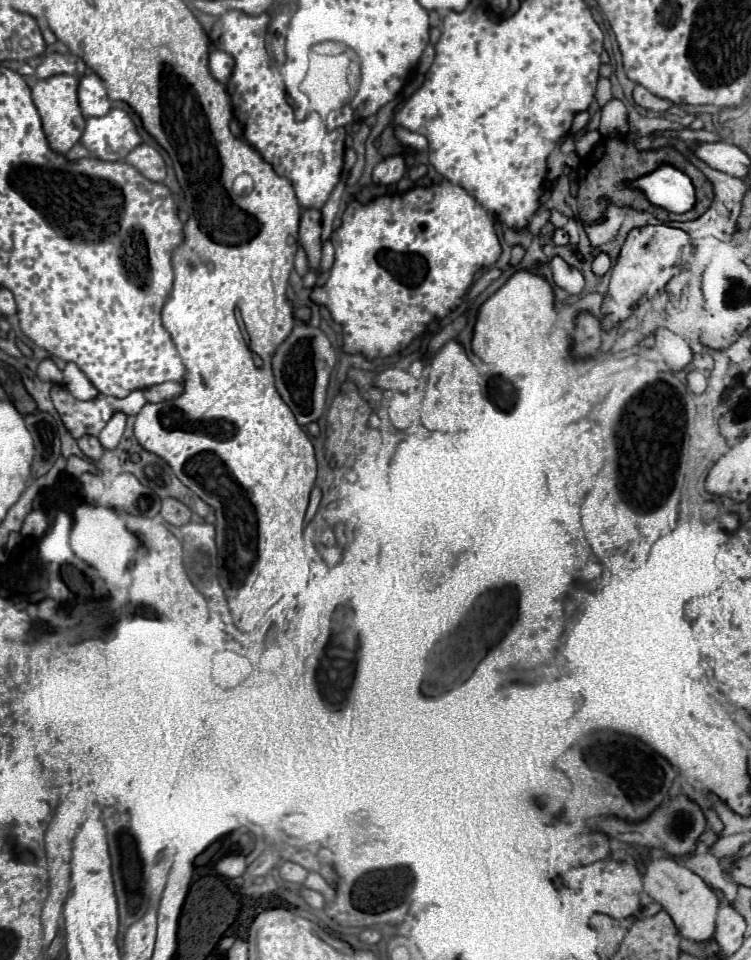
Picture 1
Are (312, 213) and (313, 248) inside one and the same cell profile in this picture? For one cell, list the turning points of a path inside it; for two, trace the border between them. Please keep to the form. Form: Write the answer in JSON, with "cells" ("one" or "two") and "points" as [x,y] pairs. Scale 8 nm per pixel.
{"cells":"one","points":[[306,215],[308,223],[314,233]]}

